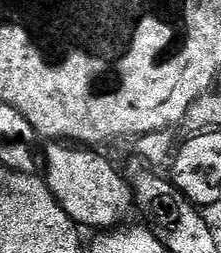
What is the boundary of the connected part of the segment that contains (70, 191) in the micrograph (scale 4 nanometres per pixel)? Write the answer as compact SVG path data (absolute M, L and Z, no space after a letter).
M54 141L50 148L44 151L44 178L50 184L50 191L58 204L70 214L75 223L86 227L102 227L98 229L114 229L130 211L130 206L135 206L135 196L129 182L124 178L123 172L113 167L102 155L97 155L97 150L83 149L78 145L67 145L62 141Z

